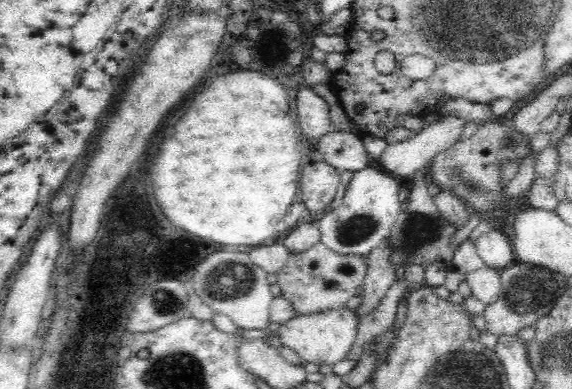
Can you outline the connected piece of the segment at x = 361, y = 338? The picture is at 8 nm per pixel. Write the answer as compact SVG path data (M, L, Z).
M398 274L398 278L383 297L378 309L369 316L365 316L357 326L354 343L352 343L350 351L346 353L344 360L358 361L362 356L365 342L393 326L398 300L406 286L405 277Z

